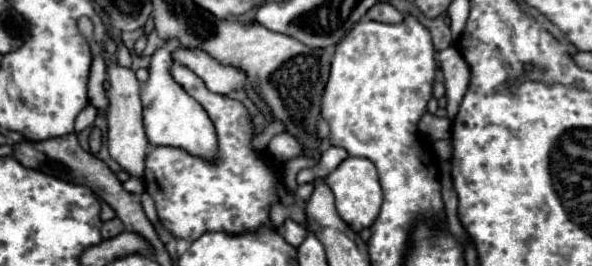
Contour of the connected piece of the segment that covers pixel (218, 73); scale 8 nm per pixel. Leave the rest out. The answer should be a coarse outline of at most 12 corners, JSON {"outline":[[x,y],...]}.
{"outline":[[179,48],[175,60],[215,94],[247,88],[247,74],[203,50]]}

